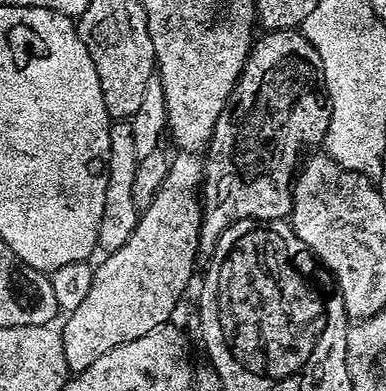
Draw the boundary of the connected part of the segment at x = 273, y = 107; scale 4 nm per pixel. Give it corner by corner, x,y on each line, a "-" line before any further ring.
291,29
289,31
266,31
262,36
255,38
250,56
246,58
246,64
238,83
234,87
234,94
230,96
229,103
220,113
216,123
216,129
210,138
210,145
204,152
204,166
202,169
202,185
200,188
200,202
202,204
202,224
198,234
198,254
202,257
209,257
214,254
214,246
219,237
236,221
241,219
272,219
282,221
289,216
294,204
294,181
300,170
300,160
303,158
302,150
310,147
313,143
321,144
326,137
326,130
330,124
330,105
326,98
326,85
322,82
322,62
320,53
302,36
301,30

